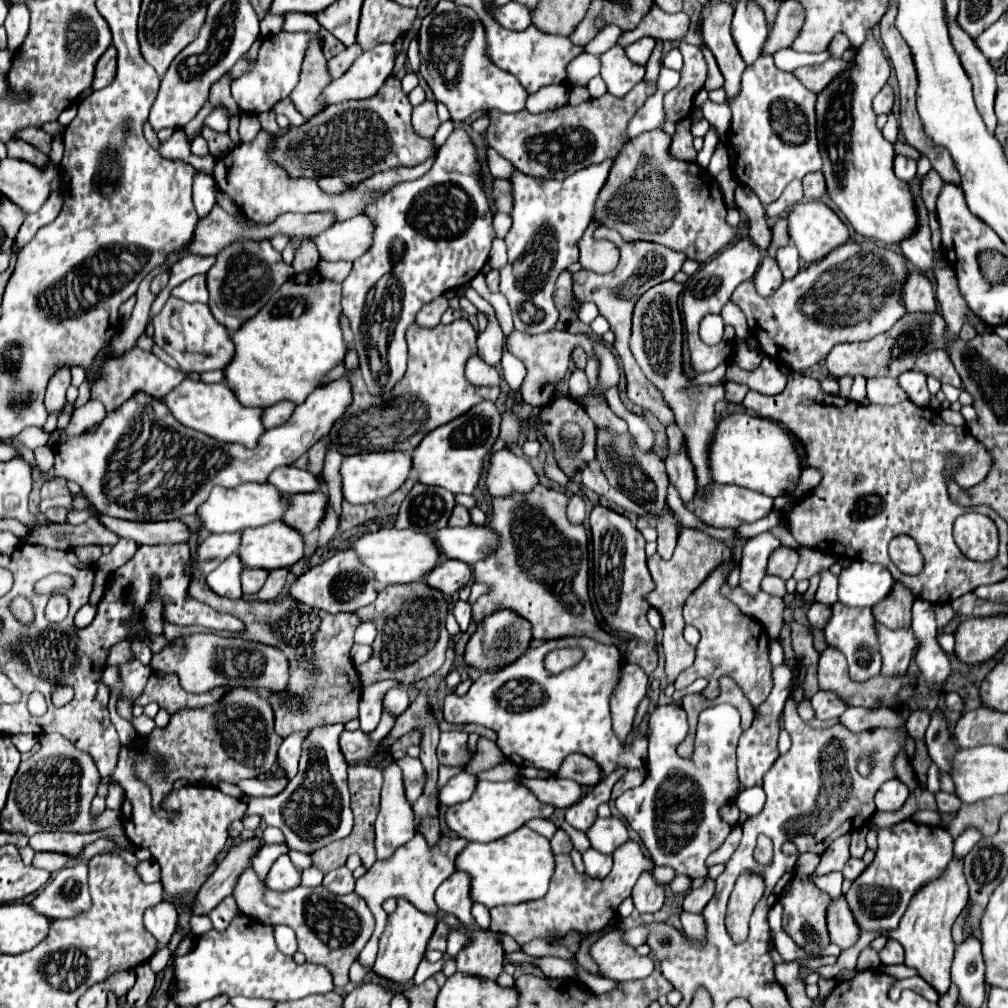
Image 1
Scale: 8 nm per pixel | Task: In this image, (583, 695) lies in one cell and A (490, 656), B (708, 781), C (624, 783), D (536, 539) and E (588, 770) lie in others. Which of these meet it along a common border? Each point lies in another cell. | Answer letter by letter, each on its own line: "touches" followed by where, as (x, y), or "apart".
A: touches (506, 665)
B: touches (648, 750)
C: touches (635, 768)
D: touches (583, 636)
E: touches (584, 756)

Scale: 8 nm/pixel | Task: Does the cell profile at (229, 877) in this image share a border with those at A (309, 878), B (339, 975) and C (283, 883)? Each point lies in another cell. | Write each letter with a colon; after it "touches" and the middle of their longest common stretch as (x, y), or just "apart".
A: apart
B: touches (237, 879)
C: apart

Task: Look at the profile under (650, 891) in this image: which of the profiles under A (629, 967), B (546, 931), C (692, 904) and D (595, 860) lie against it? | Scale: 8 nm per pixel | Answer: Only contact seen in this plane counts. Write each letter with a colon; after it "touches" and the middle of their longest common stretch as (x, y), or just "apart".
A: apart
B: touches (637, 880)
C: apart
D: apart

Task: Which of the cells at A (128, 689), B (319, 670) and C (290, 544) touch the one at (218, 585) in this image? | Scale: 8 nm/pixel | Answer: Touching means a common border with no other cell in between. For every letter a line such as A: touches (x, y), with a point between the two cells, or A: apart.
A: apart
B: touches (219, 595)
C: touches (239, 559)

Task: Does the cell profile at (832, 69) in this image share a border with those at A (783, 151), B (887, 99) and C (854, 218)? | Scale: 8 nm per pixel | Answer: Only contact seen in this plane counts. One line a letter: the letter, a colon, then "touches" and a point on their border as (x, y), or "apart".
A: touches (803, 84)
B: apart
C: touches (834, 77)

